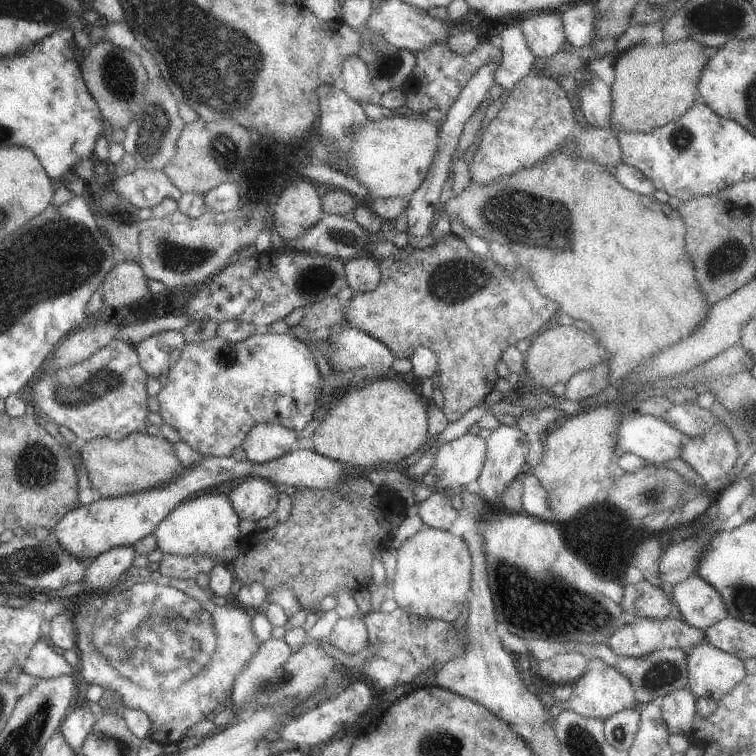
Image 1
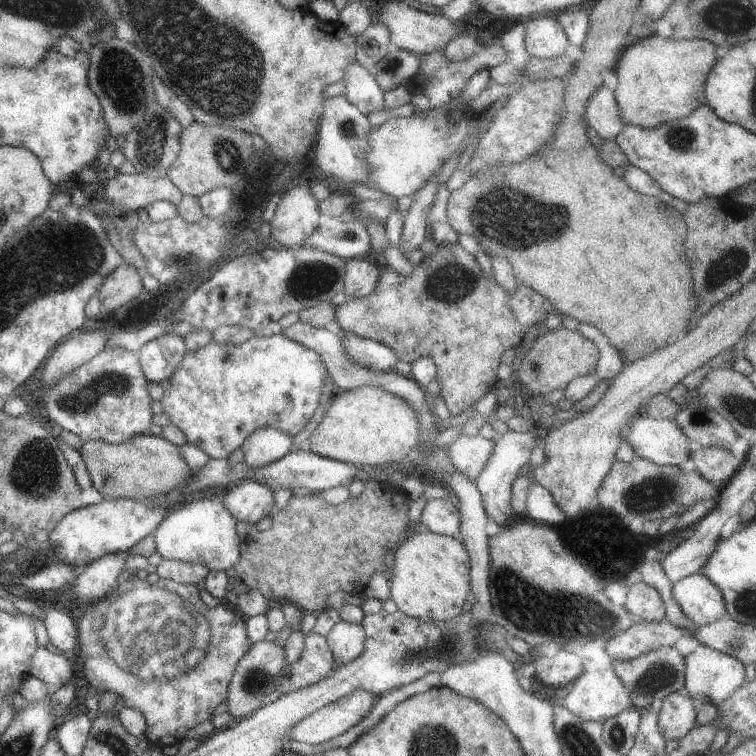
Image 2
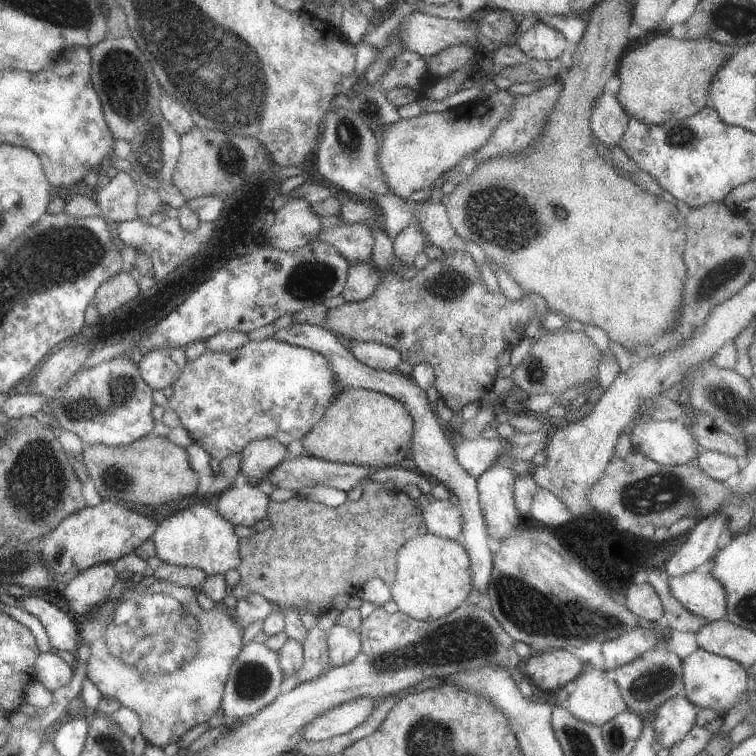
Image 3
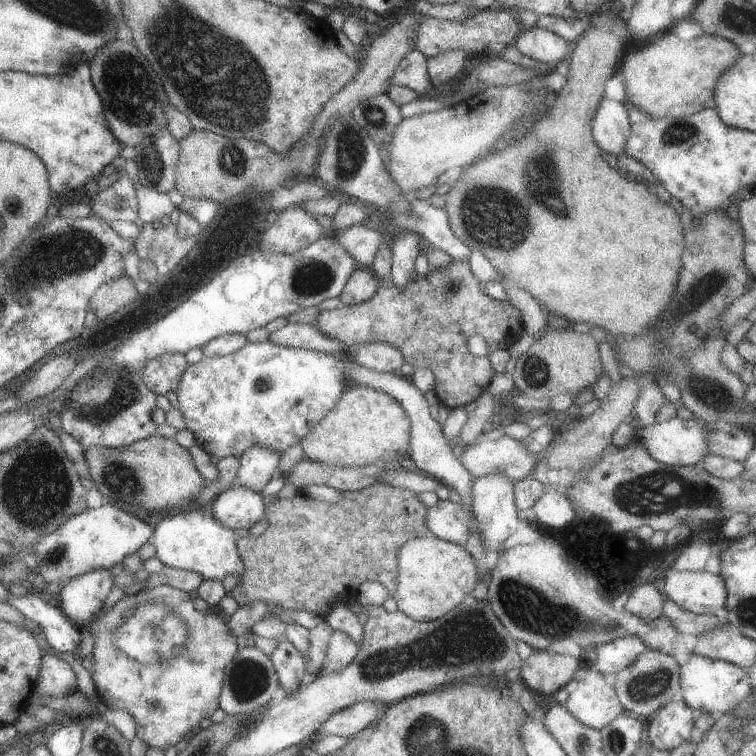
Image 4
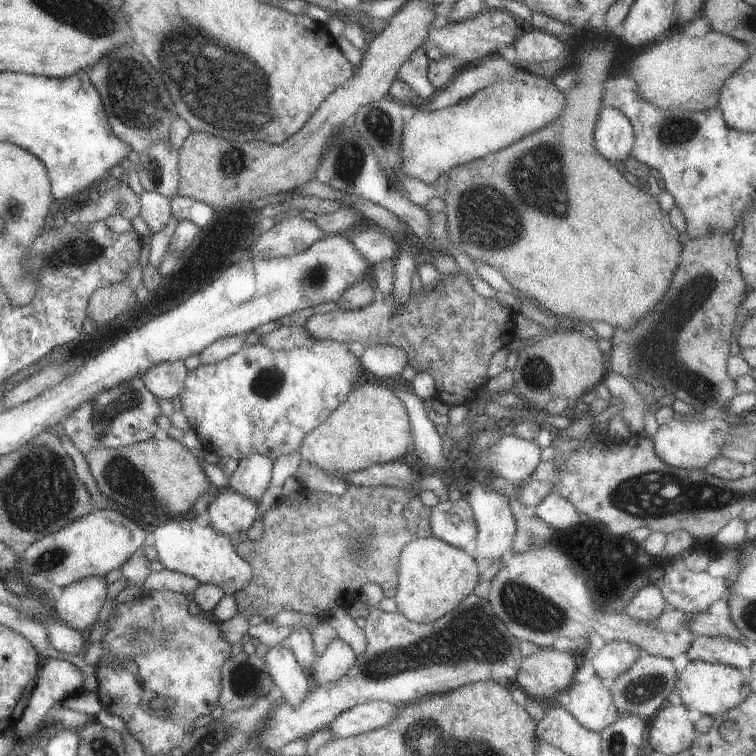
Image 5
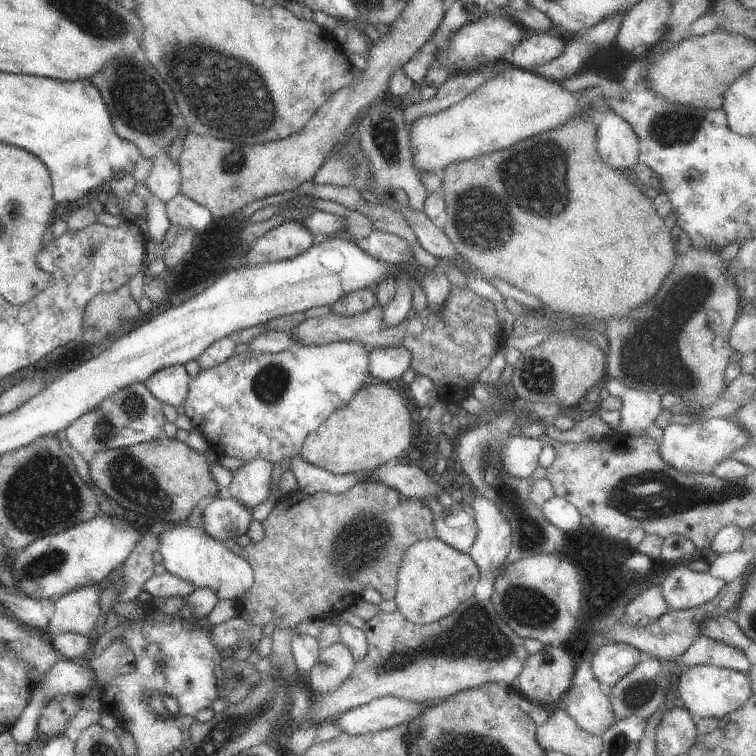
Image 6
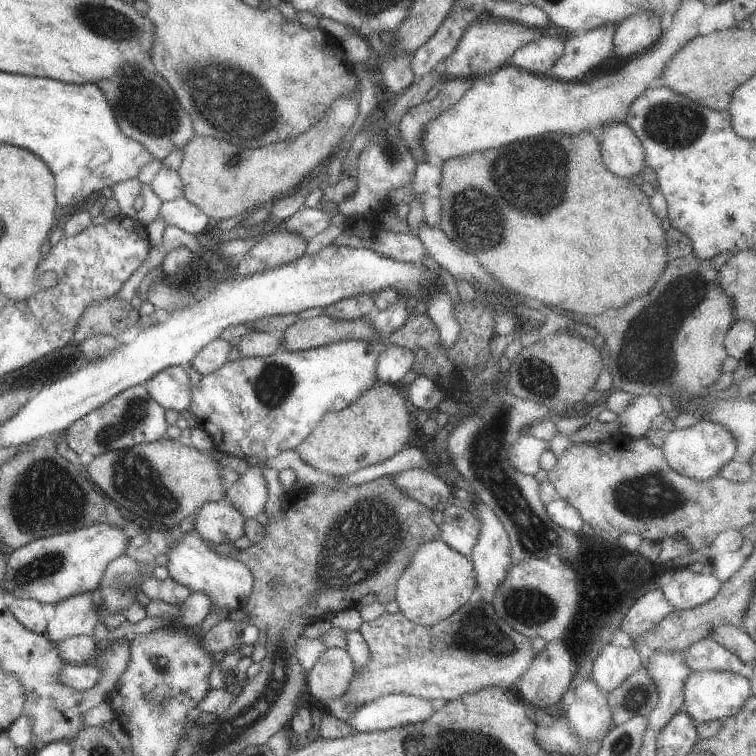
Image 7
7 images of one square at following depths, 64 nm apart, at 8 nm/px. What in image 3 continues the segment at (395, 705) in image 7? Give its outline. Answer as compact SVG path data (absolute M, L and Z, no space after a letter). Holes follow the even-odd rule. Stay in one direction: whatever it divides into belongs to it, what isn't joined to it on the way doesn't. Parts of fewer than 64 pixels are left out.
M358 697L311 720L303 730L303 740L326 740L360 726L378 703L370 697Z

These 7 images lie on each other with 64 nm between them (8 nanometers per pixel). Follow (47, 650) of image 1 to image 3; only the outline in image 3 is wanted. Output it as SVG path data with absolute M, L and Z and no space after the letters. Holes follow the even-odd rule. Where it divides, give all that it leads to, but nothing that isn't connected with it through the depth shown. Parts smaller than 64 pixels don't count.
M40 653L35 662L35 680L53 693L72 680L72 668L57 653Z

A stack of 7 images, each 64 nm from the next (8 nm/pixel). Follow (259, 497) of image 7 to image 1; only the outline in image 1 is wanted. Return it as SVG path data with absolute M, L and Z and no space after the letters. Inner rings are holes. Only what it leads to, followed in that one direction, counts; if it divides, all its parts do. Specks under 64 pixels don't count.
M258 423L242 441L246 458L267 463L287 455L297 447L299 433L276 423Z

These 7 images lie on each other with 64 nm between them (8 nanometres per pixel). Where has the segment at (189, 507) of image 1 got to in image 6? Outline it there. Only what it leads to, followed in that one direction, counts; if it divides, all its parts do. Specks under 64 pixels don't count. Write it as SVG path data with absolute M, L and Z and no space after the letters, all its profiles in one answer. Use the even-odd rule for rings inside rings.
M187 522L174 523L170 530L166 530L166 532L162 532L162 534L156 537L159 540L157 550L162 555L163 565L167 572L176 575L182 580L191 582L196 589L209 588L216 591L219 601L231 600L238 603L241 596L252 586L253 570L248 561L233 553L223 541L212 538L200 526L192 528L188 526Z

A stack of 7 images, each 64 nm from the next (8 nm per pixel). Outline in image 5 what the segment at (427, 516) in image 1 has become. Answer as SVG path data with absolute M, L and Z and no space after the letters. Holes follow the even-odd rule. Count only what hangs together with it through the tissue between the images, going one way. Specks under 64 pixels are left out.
M466 499L440 501L431 509L429 523L436 538L461 549L466 549L467 544L477 535L473 510ZM448 516L458 516L460 522L456 525L450 522Z

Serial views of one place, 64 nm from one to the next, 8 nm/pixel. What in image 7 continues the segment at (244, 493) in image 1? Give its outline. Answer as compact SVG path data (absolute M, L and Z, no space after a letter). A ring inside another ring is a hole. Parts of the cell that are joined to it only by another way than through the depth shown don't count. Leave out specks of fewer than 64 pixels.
M230 501L207 502L195 518L194 530L207 543L234 543L244 535L245 518Z

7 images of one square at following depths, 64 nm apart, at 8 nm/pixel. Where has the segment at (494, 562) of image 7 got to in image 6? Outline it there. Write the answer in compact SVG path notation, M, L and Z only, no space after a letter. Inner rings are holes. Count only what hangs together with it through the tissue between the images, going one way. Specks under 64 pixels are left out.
M476 494L467 504L478 527L476 540L467 553L476 563L479 576L494 582L507 564L512 534L510 523L499 506L482 495Z

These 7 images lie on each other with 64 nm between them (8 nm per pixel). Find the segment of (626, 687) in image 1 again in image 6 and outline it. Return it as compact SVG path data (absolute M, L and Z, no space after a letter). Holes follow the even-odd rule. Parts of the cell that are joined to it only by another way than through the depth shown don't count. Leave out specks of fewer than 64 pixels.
M590 680L580 688L572 686L562 706L578 728L591 735L600 737L617 720L607 691L599 680Z

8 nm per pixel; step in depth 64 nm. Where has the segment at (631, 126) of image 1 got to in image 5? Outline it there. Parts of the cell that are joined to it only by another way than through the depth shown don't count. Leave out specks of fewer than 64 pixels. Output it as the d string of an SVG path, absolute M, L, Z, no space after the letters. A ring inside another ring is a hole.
M673 30L652 48L642 50L632 60L627 76L636 81L637 91L654 107L705 111L718 106L720 89L725 80L750 56L752 54L743 42L715 30L696 38L685 37Z

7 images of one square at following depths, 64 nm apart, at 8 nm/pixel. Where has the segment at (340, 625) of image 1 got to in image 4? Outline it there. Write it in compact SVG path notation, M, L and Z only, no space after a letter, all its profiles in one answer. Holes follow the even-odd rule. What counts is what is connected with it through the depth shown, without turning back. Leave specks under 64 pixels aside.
M335 630L328 641L323 668L318 676L342 670L354 660L358 651L359 646L354 640L348 638L344 632Z

